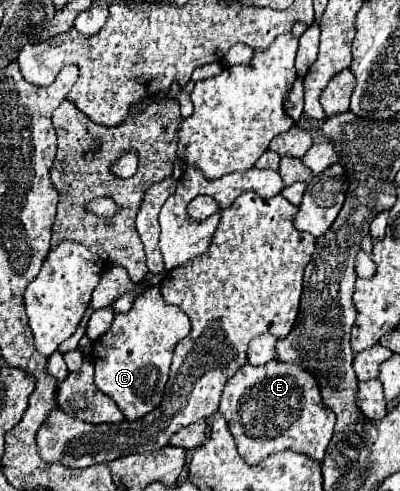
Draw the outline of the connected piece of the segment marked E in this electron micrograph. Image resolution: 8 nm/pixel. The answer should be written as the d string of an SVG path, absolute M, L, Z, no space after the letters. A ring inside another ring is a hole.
M271 362L263 366L245 364L243 368L239 368L239 372L235 372L235 376L231 376L231 382L227 382L227 388L223 390L223 396L221 396L219 412L227 418L229 430L237 442L239 454L243 460L247 460L247 464L257 464L269 454L281 452L281 450L301 452L321 462L325 456L325 448L333 436L333 426L335 426L335 414L323 404L315 376L303 370L295 362L291 364Z

